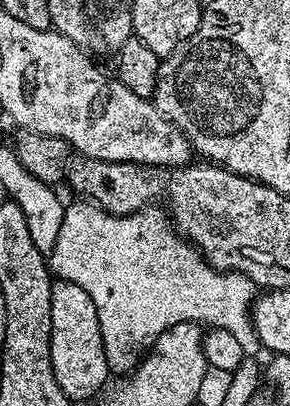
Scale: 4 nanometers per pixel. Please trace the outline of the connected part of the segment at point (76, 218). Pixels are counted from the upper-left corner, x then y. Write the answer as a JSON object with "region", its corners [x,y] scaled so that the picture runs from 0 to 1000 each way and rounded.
{"region":[[[255,493],[224,510],[217,522],[217,552],[207,557],[207,576],[193,586],[190,606],[166,623],[166,653],[190,687],[245,692],[252,700],[276,702],[290,717],[303,719],[331,754],[334,776],[345,793],[345,820],[355,828],[359,872],[369,879],[372,906],[407,926],[431,924],[459,914],[462,904],[490,889],[507,862],[528,852],[531,840],[593,798],[610,793],[679,793],[686,798],[807,798],[793,793],[866,791],[866,754],[883,732],[883,707],[876,692],[855,680],[824,675],[814,665],[752,665],[738,655],[714,650],[686,618],[672,616],[610,567],[600,564],[590,539],[569,515],[541,517],[528,502],[507,502],[486,517],[452,527],[379,527],[355,517],[348,507],[324,505],[307,493]]]}

